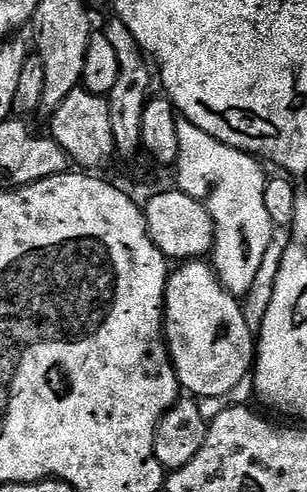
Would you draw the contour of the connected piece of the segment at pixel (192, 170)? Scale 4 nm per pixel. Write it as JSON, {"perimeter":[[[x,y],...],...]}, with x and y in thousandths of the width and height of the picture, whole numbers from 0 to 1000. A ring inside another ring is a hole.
{"perimeter":[[[580,244],[580,323],[567,337],[583,390],[655,409],[678,425],[704,463],[704,494],[684,516],[684,537],[717,581],[772,608],[788,608],[827,577],[853,526],[889,504],[893,459],[866,429],[853,394],[873,360],[863,337],[818,311],[749,299],[697,274],[671,274],[658,258]]]}

